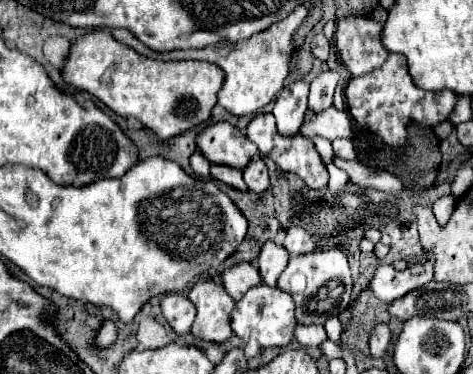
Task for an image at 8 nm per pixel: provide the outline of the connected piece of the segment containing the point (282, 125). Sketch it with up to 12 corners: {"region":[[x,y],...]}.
{"region":[[307,81],[281,89],[273,107],[277,129],[299,133],[307,109]]}

